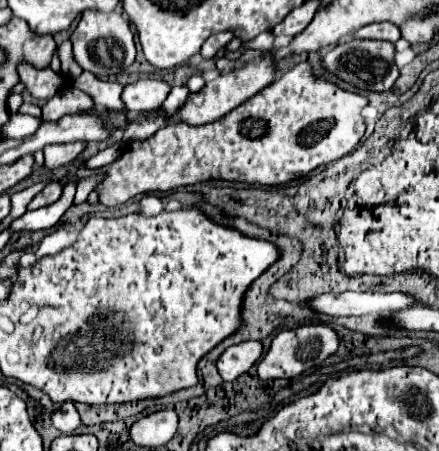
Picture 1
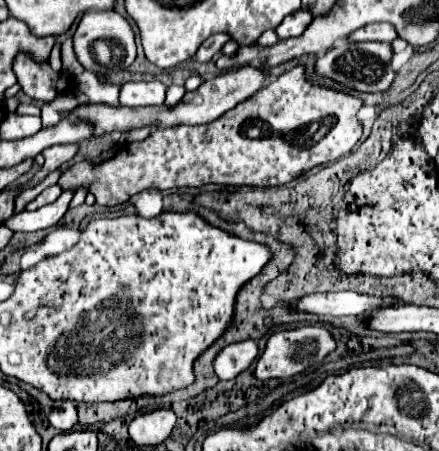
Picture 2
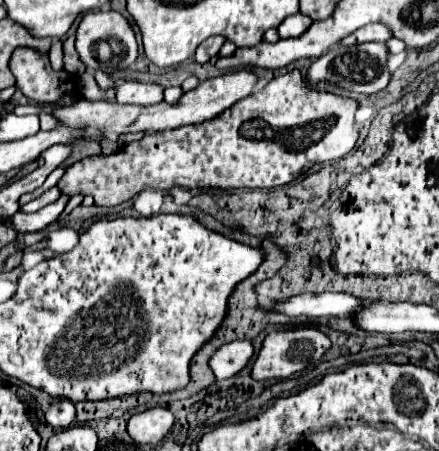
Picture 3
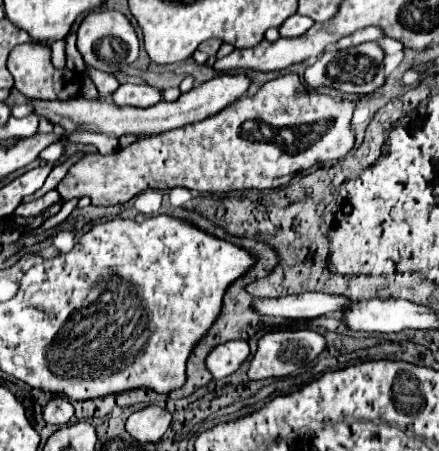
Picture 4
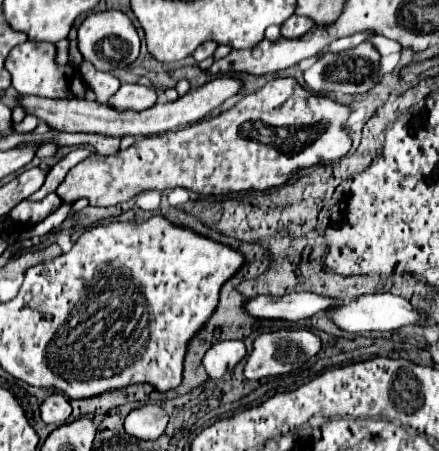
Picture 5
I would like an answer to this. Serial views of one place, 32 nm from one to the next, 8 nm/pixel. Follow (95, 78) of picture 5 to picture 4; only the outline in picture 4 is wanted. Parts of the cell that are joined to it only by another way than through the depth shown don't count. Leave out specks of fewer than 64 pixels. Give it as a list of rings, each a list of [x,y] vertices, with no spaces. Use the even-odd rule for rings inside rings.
[[[86,66],[86,68],[84,68],[84,76],[88,76],[88,78],[94,82],[94,86],[96,86],[96,90],[98,90],[100,100],[106,100],[106,98],[108,98],[110,94],[114,94],[114,92],[116,92],[116,88],[120,86],[114,74],[94,72],[94,70],[90,70],[90,66]]]

